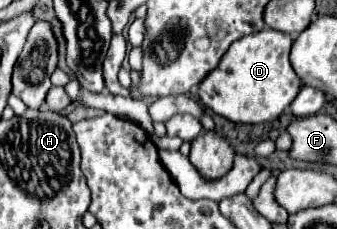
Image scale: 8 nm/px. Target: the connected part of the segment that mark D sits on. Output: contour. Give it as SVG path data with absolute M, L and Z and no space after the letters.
M272 29L234 41L220 65L200 83L202 105L234 123L274 121L296 99L302 87L290 65L290 47L292 37Z

